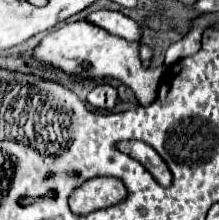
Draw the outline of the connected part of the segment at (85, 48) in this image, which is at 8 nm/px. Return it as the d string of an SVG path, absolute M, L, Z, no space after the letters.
M86 19L70 21L64 27L50 31L34 47L30 59L50 65L54 69L60 69L66 75L72 75L78 79L110 79L110 77L118 79L132 87L132 91L136 93L136 97L142 105L150 105L156 99L156 93L161 85L161 77L163 80L166 72L164 66L144 69L140 65L140 57L138 57L138 43L110 35Z

